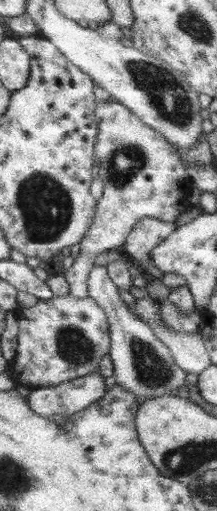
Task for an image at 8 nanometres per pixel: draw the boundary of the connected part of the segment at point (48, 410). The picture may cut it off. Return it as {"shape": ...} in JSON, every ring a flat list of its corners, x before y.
{"shape":[[95,372,56,386,31,388,28,402,49,420,66,420,98,402,107,393,105,377]]}

